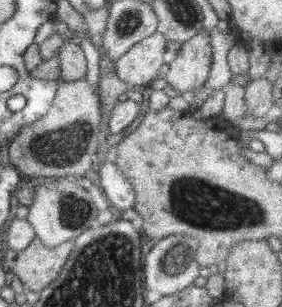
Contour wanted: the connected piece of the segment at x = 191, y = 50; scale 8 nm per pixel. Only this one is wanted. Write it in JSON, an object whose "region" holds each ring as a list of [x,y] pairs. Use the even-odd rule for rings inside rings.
{"region":[[[203,28],[182,44],[164,77],[179,94],[191,96],[205,84],[212,65],[212,56],[210,30]]]}

